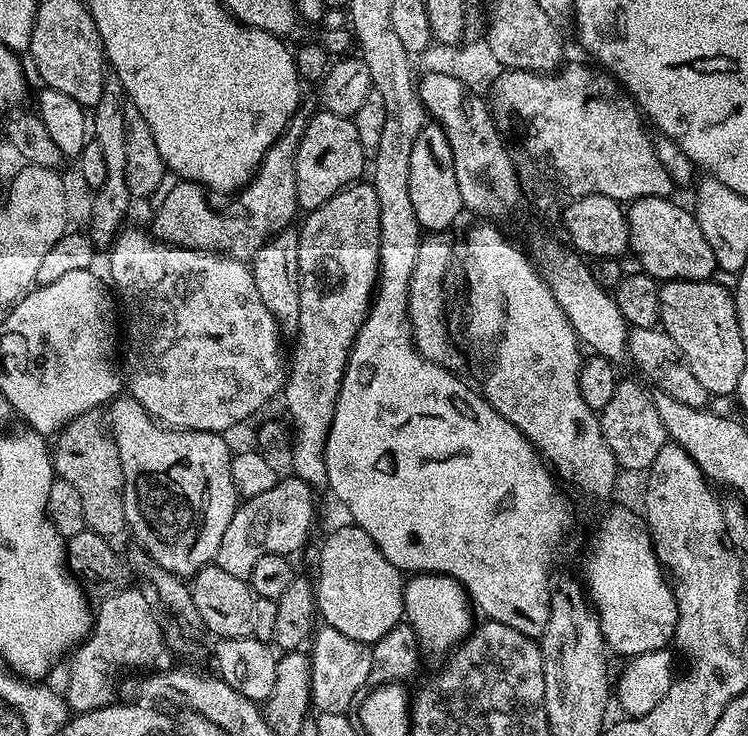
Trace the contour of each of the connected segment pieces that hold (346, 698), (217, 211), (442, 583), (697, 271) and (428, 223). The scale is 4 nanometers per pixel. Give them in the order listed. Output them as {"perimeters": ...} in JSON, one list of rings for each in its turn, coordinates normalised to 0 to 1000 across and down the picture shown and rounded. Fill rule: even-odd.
{"perimeters":[[[[428,851],[421,855],[416,865],[414,890],[417,894],[417,920],[414,921],[417,962],[424,969],[461,971],[467,966],[464,962],[471,955],[471,961],[477,955],[483,944],[481,933],[497,918],[499,882],[484,872],[473,872],[473,867],[463,867],[463,861],[456,861],[452,856]]],[[[398,149],[390,156],[380,181],[353,211],[353,219],[341,239],[306,270],[310,273],[301,283],[287,283],[278,273],[279,262],[273,251],[261,250],[257,245],[237,243],[235,251],[225,262],[218,262],[219,273],[209,283],[209,295],[201,308],[202,319],[218,326],[221,332],[235,332],[241,337],[297,342],[311,348],[314,353],[336,355],[342,341],[362,321],[386,308],[398,289],[396,216],[413,162],[413,154],[406,154],[406,149]]],[[[579,777],[556,780],[540,796],[540,842],[551,852],[556,874],[572,886],[603,887],[634,852],[632,822],[626,806],[606,783],[587,783]]],[[[870,266],[838,279],[840,336],[857,365],[880,383],[889,380],[951,380],[959,368],[955,340],[939,318],[929,292],[890,266]]],[[[582,166],[568,168],[553,192],[553,205],[548,209],[548,276],[553,280],[553,291],[559,291],[563,311],[578,318],[598,317],[598,310],[614,296],[615,288],[618,289],[612,242],[607,242],[607,209],[602,204],[602,193],[596,190],[596,182]]]]}

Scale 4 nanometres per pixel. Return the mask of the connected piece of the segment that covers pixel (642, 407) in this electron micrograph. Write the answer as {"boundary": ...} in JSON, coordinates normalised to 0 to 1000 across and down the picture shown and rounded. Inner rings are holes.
{"boundary":[[[830,515],[816,546],[810,546],[810,552],[799,560],[810,606],[816,606],[825,632],[852,643],[860,643],[870,633],[880,611],[894,596],[893,587],[885,579],[885,568],[880,568],[873,534],[860,520],[856,522]]]}

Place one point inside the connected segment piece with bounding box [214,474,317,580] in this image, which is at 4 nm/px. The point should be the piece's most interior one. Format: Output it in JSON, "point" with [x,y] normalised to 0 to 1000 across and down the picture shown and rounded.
{"point":[372,709]}

